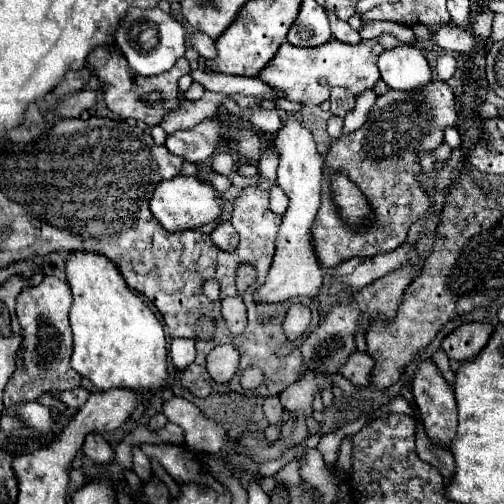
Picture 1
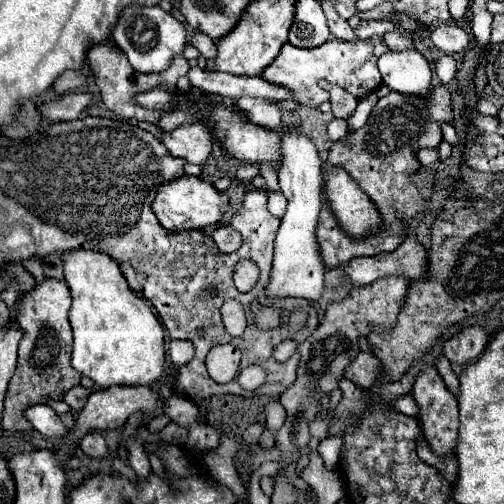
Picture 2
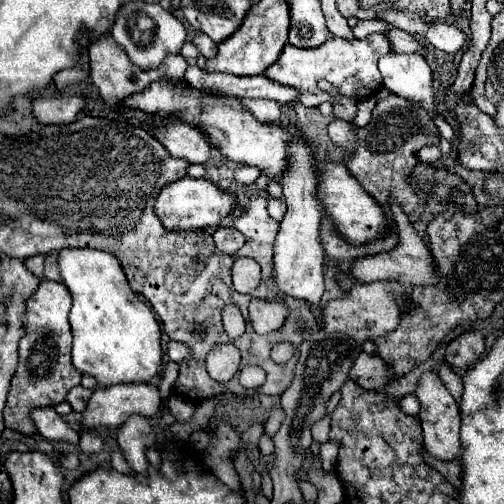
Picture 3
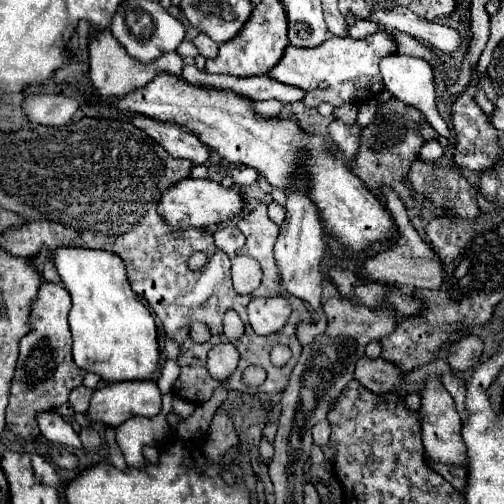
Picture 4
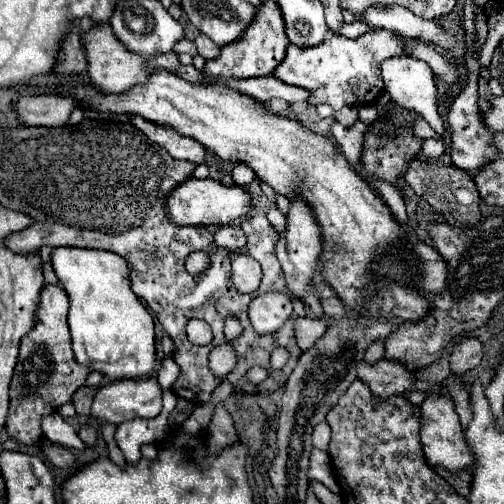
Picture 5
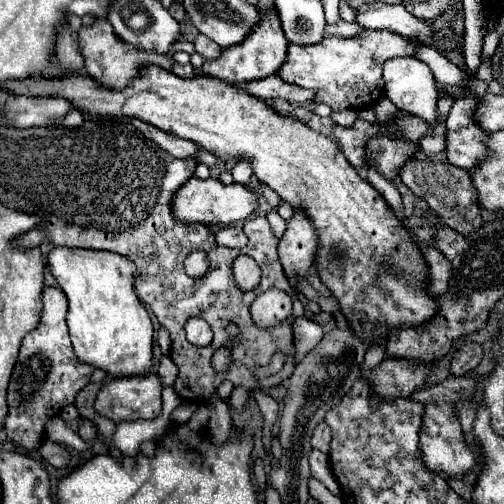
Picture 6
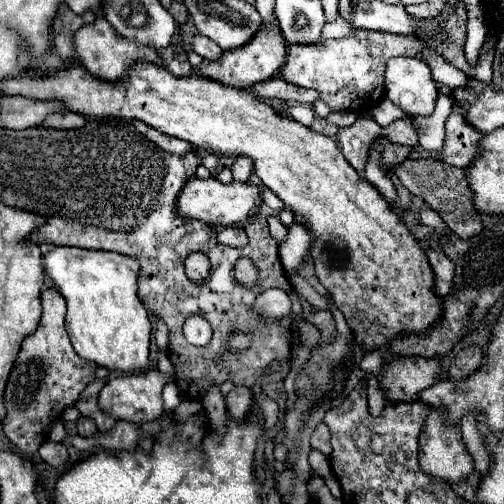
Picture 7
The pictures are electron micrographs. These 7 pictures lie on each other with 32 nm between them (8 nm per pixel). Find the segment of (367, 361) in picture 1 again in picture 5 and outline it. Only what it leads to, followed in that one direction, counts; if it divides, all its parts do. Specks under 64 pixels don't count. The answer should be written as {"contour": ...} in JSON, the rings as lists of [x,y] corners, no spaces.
{"contour":[[[380,358],[374,364],[360,362],[358,368],[358,380],[366,382],[374,396],[388,398],[394,394],[408,394],[408,388],[412,384],[412,372],[406,370],[402,364]]]}

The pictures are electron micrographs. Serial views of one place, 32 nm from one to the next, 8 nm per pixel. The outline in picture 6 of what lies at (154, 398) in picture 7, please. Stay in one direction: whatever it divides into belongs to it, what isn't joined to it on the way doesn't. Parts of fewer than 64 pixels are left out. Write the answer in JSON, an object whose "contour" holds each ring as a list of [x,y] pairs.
{"contour":[[[156,374],[114,378],[102,386],[94,410],[112,420],[152,420],[162,410],[162,384]]]}

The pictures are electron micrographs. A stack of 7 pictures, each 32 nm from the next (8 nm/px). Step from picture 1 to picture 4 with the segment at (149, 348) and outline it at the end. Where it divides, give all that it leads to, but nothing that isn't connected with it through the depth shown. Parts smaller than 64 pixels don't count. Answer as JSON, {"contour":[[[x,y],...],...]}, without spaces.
{"contour":[[[60,248],[54,252],[54,262],[62,284],[72,296],[72,310],[68,316],[74,346],[72,356],[78,368],[98,374],[102,382],[126,382],[126,380],[150,380],[158,370],[160,346],[158,346],[158,326],[154,322],[148,306],[130,290],[124,262],[106,250],[86,250],[86,248]]]}

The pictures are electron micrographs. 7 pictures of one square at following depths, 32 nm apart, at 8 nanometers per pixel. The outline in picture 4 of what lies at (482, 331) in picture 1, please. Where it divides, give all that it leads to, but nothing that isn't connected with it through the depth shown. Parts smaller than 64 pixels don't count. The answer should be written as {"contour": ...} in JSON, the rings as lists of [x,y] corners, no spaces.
{"contour":[[[468,334],[468,336],[460,338],[458,342],[454,342],[450,346],[450,350],[448,350],[448,364],[454,370],[458,370],[458,372],[470,370],[470,368],[474,368],[480,362],[482,350],[484,350],[482,338],[474,336],[474,334]]]}

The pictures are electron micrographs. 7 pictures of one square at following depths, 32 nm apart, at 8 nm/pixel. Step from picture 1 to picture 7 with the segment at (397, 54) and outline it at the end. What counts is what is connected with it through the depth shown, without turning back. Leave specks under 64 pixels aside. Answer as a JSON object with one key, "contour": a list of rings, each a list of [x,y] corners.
{"contour":[[[392,58],[386,64],[386,98],[410,116],[432,116],[438,98],[430,68],[420,58]]]}

